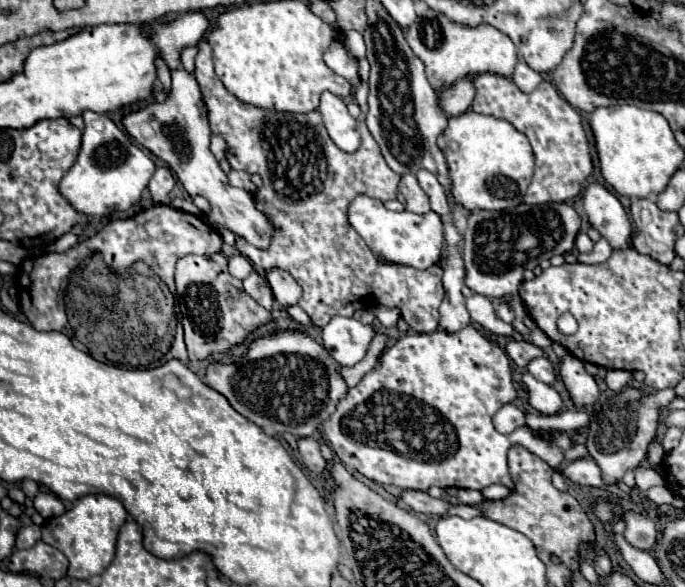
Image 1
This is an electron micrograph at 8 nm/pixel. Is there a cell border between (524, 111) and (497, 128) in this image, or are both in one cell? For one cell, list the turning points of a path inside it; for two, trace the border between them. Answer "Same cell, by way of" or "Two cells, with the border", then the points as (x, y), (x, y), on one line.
Two cells, with the border (471, 110), (482, 115), (493, 115), (498, 117), (498, 119), (509, 121), (530, 140), (535, 157), (535, 169), (523, 202)

